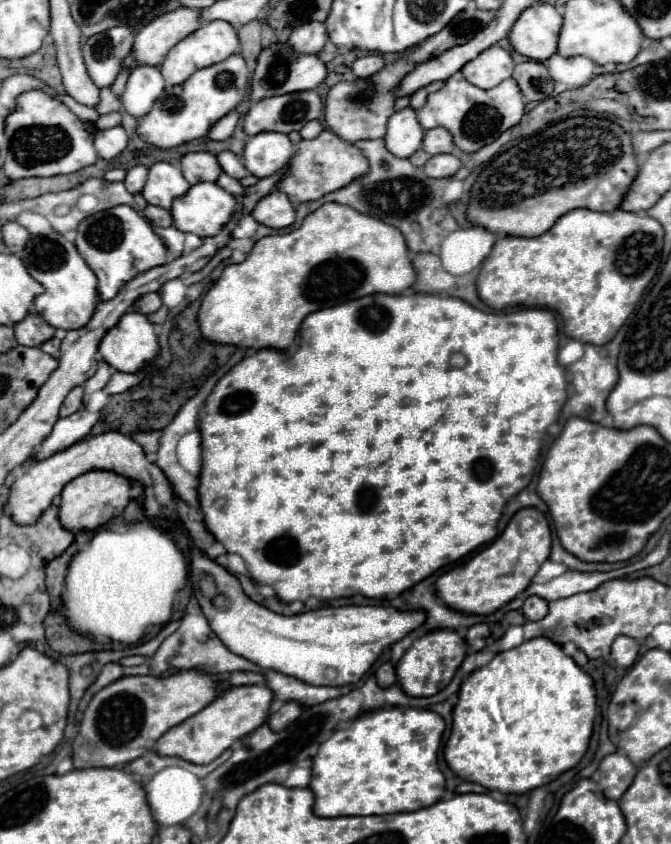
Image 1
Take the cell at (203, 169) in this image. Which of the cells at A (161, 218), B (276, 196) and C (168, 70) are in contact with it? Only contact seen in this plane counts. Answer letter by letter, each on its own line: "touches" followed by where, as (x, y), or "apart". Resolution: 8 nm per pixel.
A: apart
B: apart
C: apart

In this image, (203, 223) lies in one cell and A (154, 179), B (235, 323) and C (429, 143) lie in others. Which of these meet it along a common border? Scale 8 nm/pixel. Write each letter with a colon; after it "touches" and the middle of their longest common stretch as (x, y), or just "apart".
A: touches (179, 197)
B: apart
C: apart

